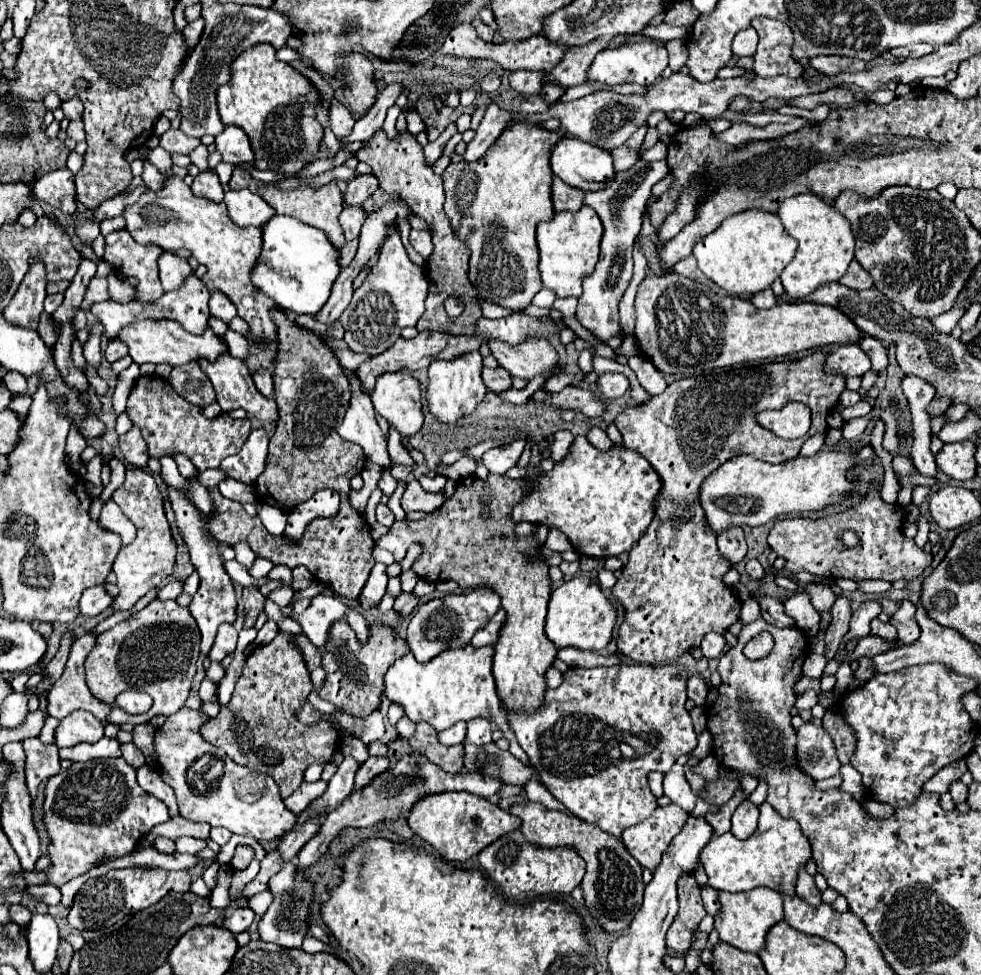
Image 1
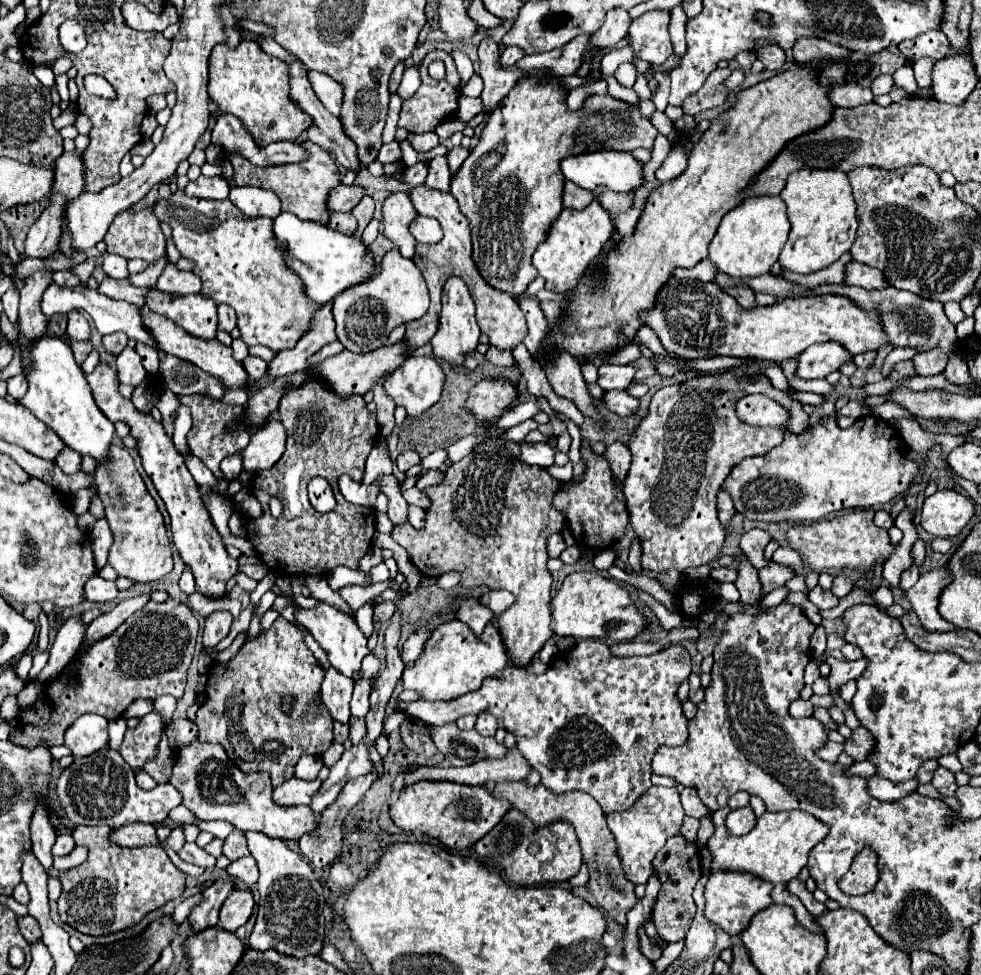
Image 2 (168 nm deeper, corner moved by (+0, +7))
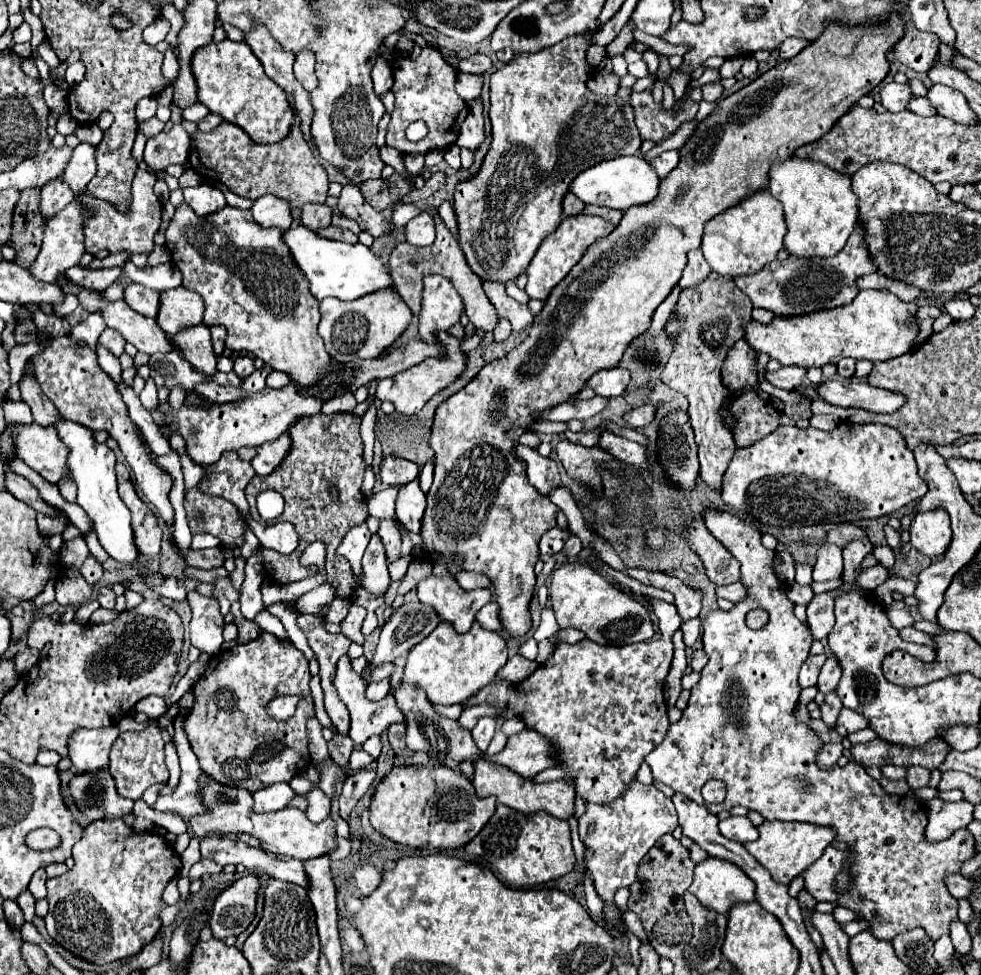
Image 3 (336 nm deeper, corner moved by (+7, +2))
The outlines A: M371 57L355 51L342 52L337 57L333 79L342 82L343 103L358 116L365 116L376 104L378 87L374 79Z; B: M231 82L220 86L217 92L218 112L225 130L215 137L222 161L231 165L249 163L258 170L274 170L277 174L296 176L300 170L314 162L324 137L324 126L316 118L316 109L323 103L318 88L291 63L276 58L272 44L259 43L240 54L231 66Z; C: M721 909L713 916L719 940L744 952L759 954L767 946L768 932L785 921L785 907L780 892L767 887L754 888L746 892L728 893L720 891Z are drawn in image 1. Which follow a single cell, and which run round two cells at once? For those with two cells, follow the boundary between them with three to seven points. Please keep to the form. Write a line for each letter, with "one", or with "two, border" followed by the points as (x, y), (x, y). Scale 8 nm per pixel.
A: one
B: two, border (225, 127), (235, 125), (247, 136), (254, 156), (253, 164)
C: one

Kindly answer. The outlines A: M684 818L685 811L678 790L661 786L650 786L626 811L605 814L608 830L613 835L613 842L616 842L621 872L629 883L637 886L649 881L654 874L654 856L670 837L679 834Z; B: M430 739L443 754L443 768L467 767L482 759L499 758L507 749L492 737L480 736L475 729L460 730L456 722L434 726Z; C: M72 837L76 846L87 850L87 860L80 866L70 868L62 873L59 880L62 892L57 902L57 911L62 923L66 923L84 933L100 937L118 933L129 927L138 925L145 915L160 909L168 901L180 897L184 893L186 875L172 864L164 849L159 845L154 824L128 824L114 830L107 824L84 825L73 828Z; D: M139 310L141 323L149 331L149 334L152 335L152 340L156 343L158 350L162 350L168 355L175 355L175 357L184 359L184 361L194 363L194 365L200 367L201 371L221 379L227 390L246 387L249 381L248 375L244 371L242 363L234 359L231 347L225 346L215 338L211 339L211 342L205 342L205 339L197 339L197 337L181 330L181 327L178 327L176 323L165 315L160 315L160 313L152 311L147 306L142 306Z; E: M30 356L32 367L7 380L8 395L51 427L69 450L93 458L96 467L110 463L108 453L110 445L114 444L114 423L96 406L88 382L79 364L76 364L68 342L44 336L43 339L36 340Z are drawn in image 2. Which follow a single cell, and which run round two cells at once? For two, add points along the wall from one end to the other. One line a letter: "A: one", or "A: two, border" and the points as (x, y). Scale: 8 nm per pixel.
A: one
B: one
C: two, border (114, 830), (109, 837), (122, 846), (158, 845)
D: one
E: two, border (23, 371), (27, 378), (28, 386), (23, 395), (16, 399)

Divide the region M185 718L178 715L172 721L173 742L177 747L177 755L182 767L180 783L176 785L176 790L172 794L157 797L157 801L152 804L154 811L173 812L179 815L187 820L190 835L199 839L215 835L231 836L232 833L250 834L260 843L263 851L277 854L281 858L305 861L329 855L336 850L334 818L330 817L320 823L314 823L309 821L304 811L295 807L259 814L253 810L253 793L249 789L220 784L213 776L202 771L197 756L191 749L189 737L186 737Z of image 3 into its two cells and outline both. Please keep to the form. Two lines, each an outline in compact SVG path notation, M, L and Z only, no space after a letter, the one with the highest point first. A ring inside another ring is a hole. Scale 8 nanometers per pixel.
M178 715L172 721L173 742L177 747L177 755L182 767L180 783L176 785L176 790L172 794L158 796L157 801L152 804L152 809L158 813L173 812L182 819L188 820L193 815L201 815L205 808L199 785L202 769L195 752L191 749L189 737L186 737L185 718L185 716Z
M205 771L200 772L199 785L205 811L187 820L192 837L202 839L215 835L231 836L232 833L250 834L260 843L263 851L277 854L281 858L301 861L329 855L336 850L336 822L332 817L314 823L309 821L304 811L295 807L259 814L253 810L253 793L249 789L220 784Z

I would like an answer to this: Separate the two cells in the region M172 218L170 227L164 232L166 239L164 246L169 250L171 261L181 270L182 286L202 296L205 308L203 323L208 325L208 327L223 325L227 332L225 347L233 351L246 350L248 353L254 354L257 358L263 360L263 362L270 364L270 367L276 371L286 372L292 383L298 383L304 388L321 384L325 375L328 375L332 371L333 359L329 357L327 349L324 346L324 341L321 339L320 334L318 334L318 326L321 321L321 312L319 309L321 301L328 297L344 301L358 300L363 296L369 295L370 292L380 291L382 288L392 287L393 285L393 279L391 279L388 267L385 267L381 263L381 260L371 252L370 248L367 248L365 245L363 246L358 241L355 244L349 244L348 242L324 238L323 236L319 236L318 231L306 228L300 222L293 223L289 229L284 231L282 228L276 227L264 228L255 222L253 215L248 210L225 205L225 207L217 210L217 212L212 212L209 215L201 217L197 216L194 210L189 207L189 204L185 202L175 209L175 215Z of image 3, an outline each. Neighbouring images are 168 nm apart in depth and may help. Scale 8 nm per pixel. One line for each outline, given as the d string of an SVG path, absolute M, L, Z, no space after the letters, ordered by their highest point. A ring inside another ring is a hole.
M183 202L175 209L175 215L172 217L172 222L170 222L170 227L164 232L167 250L171 255L171 261L177 265L177 268L181 270L182 274L182 286L193 290L197 295L202 296L204 301L204 314L203 323L208 325L208 327L223 325L226 328L227 336L225 339L225 347L233 351L246 350L248 353L254 354L257 358L263 360L263 362L270 364L270 367L279 370L281 372L286 372L290 377L292 383L298 383L301 387L308 388L313 387L313 385L321 384L322 379L325 375L328 375L332 371L332 357L329 357L327 349L325 349L324 341L321 339L320 334L318 334L318 326L321 321L321 312L319 309L320 302L313 297L310 292L309 281L305 279L305 275L300 272L297 263L294 263L293 255L285 241L283 240L283 229L282 228L264 228L255 222L253 215L248 210L243 210L240 208L235 208L234 206L225 205L225 207L217 210L217 212L212 212L204 217L197 216L194 210L189 207L189 204Z
M300 222L293 223L284 230L283 240L293 255L294 263L309 281L310 292L321 303L325 298L353 301L369 295L370 292L392 287L393 279L381 260L371 252L370 248L358 241L349 244L339 240L330 240L319 236L318 231L306 228Z

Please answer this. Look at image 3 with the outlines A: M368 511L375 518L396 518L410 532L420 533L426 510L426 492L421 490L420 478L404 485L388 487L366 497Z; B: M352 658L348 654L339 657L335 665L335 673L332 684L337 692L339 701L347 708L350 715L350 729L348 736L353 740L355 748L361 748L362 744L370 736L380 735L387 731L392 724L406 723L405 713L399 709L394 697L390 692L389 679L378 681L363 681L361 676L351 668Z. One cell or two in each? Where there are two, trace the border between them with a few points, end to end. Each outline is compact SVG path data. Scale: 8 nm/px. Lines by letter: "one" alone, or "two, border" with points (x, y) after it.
A: two, border (402, 485), (395, 498), (393, 513), (396, 517)
B: two, border (367, 682), (364, 692), (370, 701), (381, 699), (391, 692)

